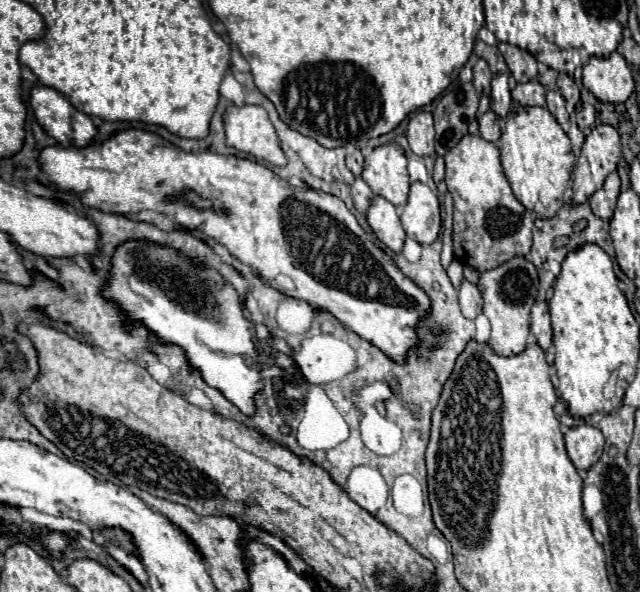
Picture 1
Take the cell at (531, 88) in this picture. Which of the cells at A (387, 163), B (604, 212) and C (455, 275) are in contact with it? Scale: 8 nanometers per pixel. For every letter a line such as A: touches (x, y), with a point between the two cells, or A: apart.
A: apart
B: apart
C: apart

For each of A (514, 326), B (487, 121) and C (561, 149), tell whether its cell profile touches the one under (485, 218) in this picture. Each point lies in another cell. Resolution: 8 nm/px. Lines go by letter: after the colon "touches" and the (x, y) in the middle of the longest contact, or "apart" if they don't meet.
A: touches (501, 263)
B: touches (487, 140)
C: touches (511, 187)

